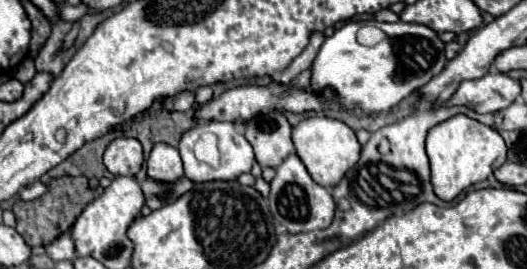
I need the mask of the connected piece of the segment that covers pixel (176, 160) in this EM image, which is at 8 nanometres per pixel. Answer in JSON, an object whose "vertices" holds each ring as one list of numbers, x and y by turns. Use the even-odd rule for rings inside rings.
{"vertices":[[155,143,147,159,147,175,155,181,173,183,183,177,183,163,179,151,167,143]]}

